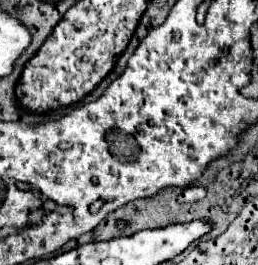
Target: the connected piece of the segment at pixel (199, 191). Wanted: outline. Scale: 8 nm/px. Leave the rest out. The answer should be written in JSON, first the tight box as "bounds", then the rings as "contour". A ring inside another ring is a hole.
{"bounds":[178,186,206,202],"contour":[[[188,186],[180,196],[178,200],[180,202],[198,202],[206,196],[206,188],[204,186]]]}

